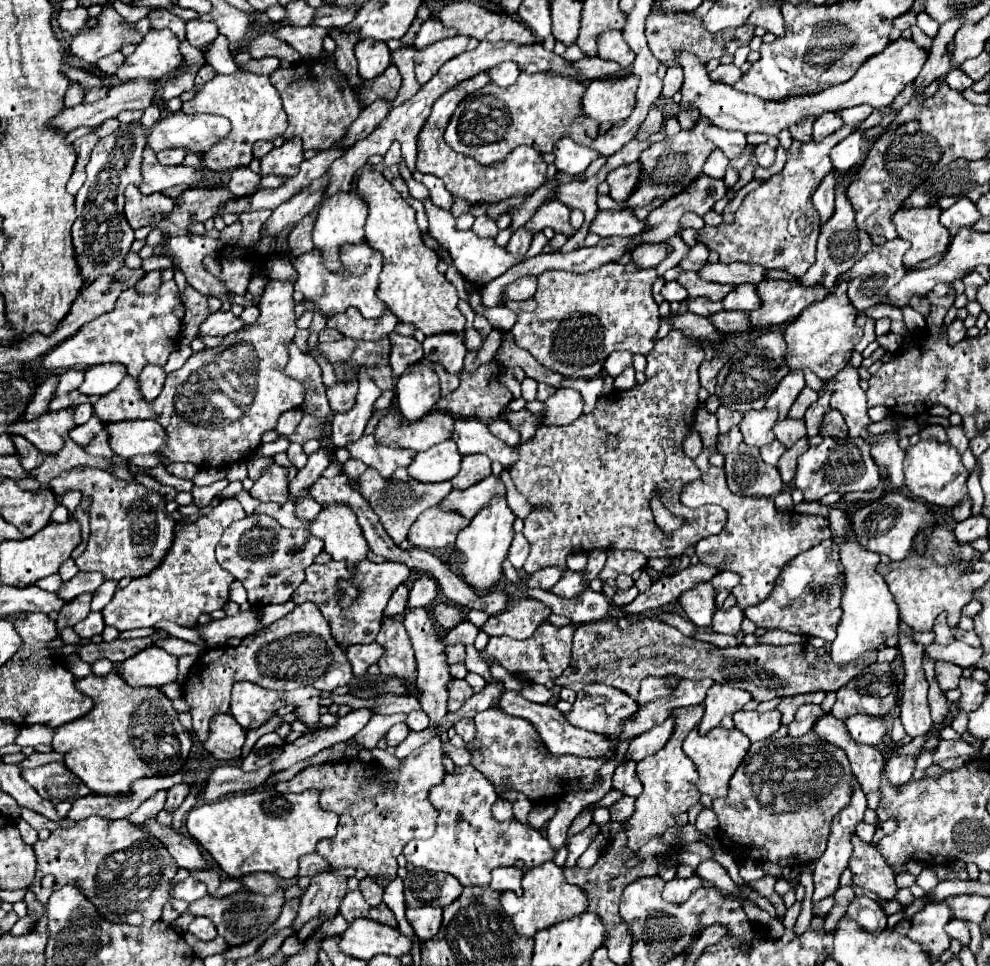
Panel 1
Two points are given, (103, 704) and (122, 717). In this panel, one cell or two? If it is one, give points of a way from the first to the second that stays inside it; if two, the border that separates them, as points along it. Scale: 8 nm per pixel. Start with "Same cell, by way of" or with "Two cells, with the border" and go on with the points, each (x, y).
Same cell, by way of (111, 711)

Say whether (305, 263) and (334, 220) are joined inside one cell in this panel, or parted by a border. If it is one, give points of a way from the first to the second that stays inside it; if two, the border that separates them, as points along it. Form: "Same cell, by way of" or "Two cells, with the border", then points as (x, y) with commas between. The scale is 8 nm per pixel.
Two cells, with the border (316, 248), (320, 251), (321, 254), (321, 265), (325, 267), (327, 271), (337, 272), (338, 274), (344, 273)

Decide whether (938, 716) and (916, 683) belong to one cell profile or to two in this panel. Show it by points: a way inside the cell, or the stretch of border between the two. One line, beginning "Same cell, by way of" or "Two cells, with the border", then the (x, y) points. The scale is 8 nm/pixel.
Two cells, with the border (925, 655), (923, 657), (923, 669), (926, 680), (929, 683), (928, 702), (930, 706), (933, 725)

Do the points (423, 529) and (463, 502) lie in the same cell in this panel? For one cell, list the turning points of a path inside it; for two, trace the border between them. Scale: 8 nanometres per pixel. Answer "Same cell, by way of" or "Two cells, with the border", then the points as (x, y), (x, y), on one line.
Two cells, with the border (440, 505), (445, 509), (455, 509), (456, 512), (459, 512), (471, 521)

